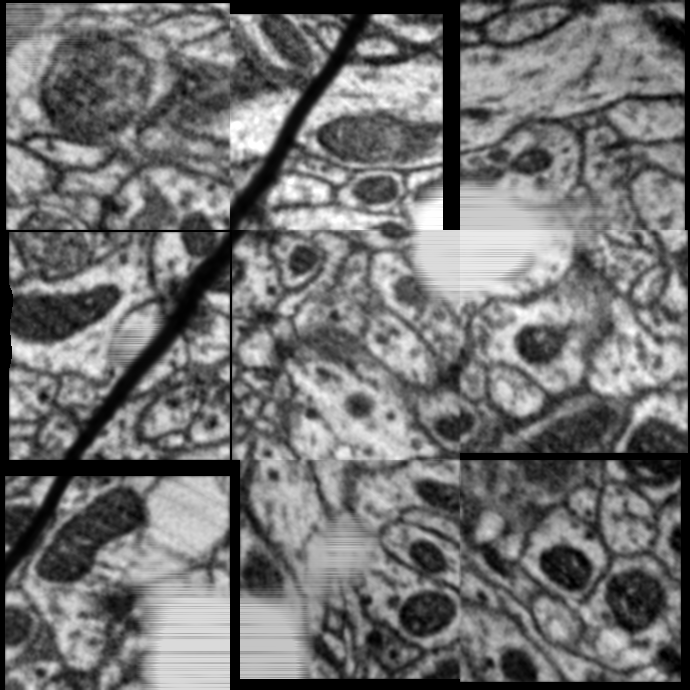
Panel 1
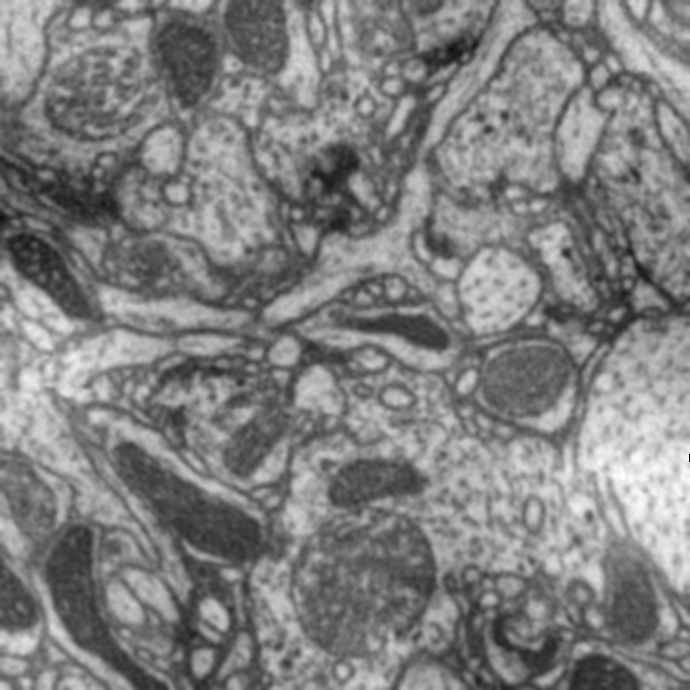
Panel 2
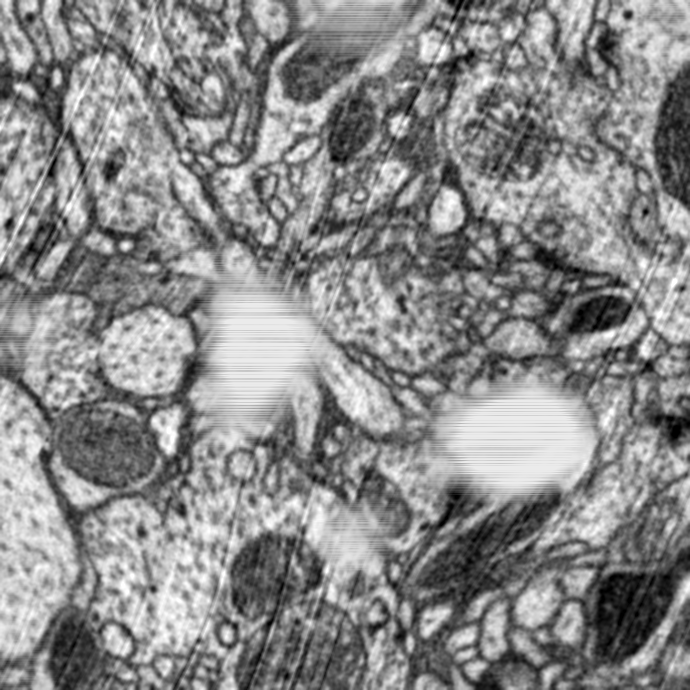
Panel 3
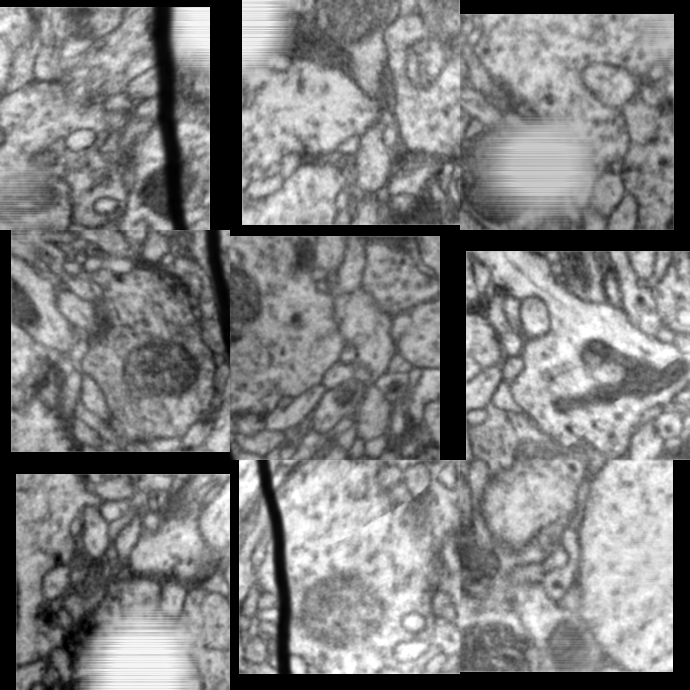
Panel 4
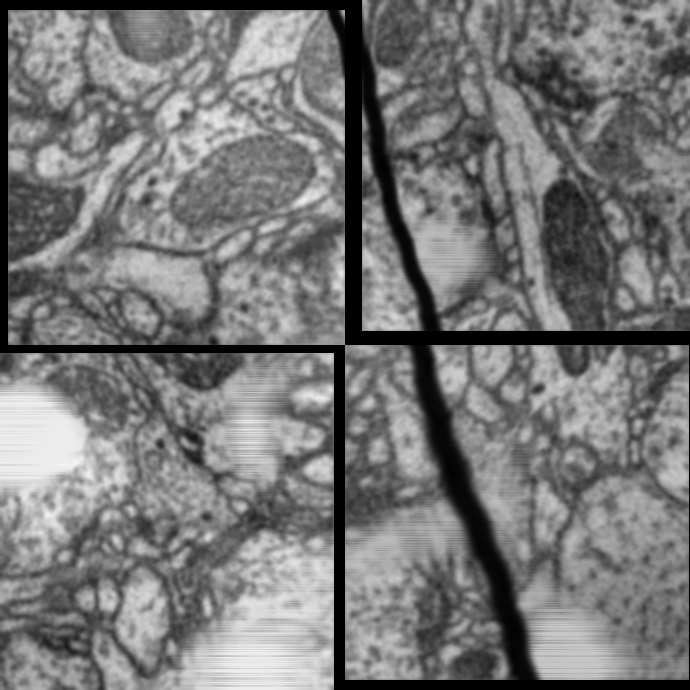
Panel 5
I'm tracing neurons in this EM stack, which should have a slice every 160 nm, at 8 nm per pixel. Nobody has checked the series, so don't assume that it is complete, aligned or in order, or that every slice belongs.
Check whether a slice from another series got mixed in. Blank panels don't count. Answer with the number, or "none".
1

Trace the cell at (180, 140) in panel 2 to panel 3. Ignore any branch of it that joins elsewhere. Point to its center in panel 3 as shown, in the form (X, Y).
(445, 216)

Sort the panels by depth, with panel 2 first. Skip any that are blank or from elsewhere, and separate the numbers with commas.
2, 3, 4, 5

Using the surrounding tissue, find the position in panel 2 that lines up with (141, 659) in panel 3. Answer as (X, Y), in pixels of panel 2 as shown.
(544, 601)

